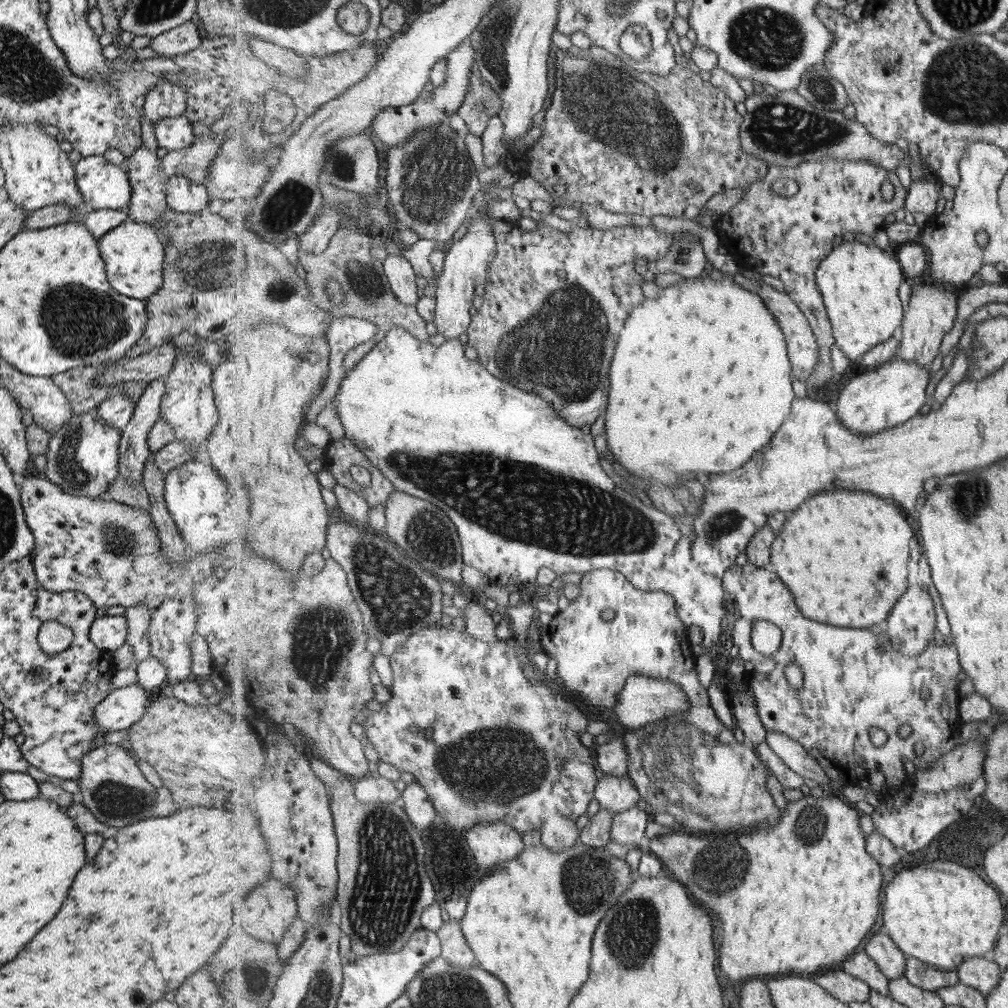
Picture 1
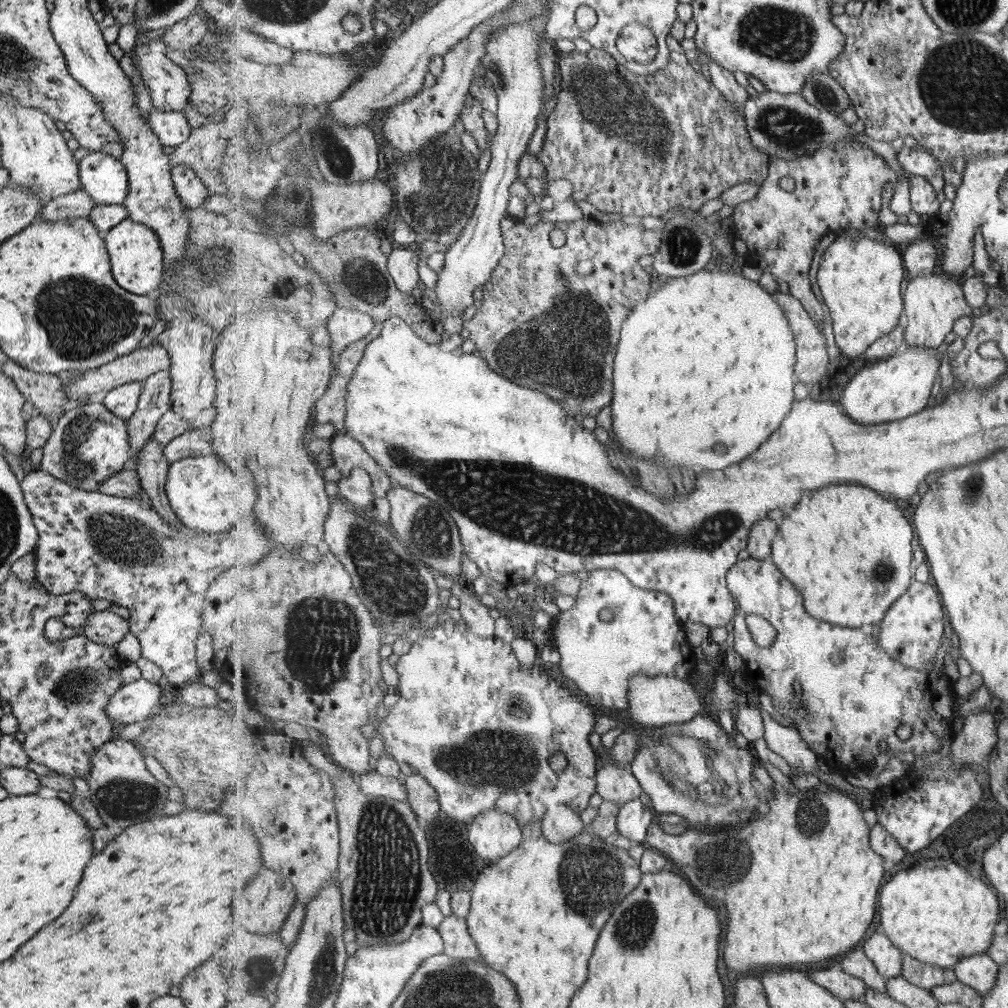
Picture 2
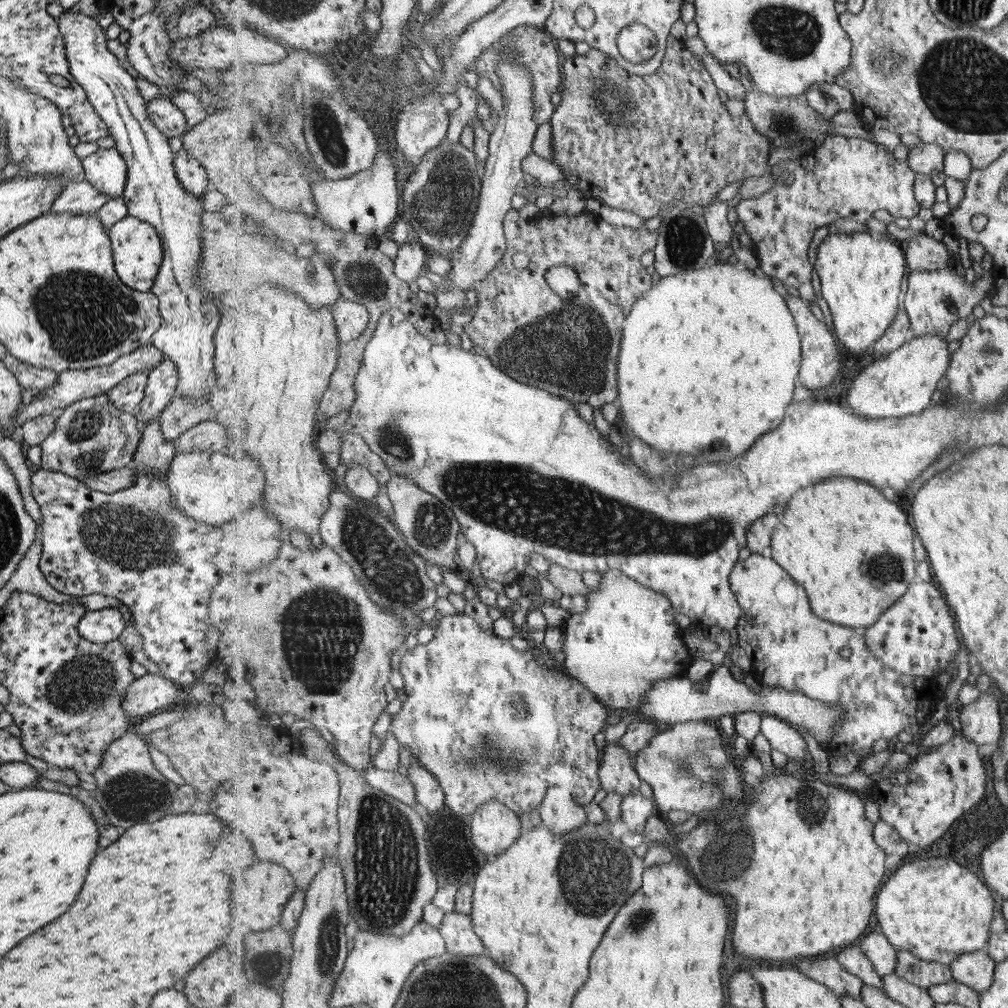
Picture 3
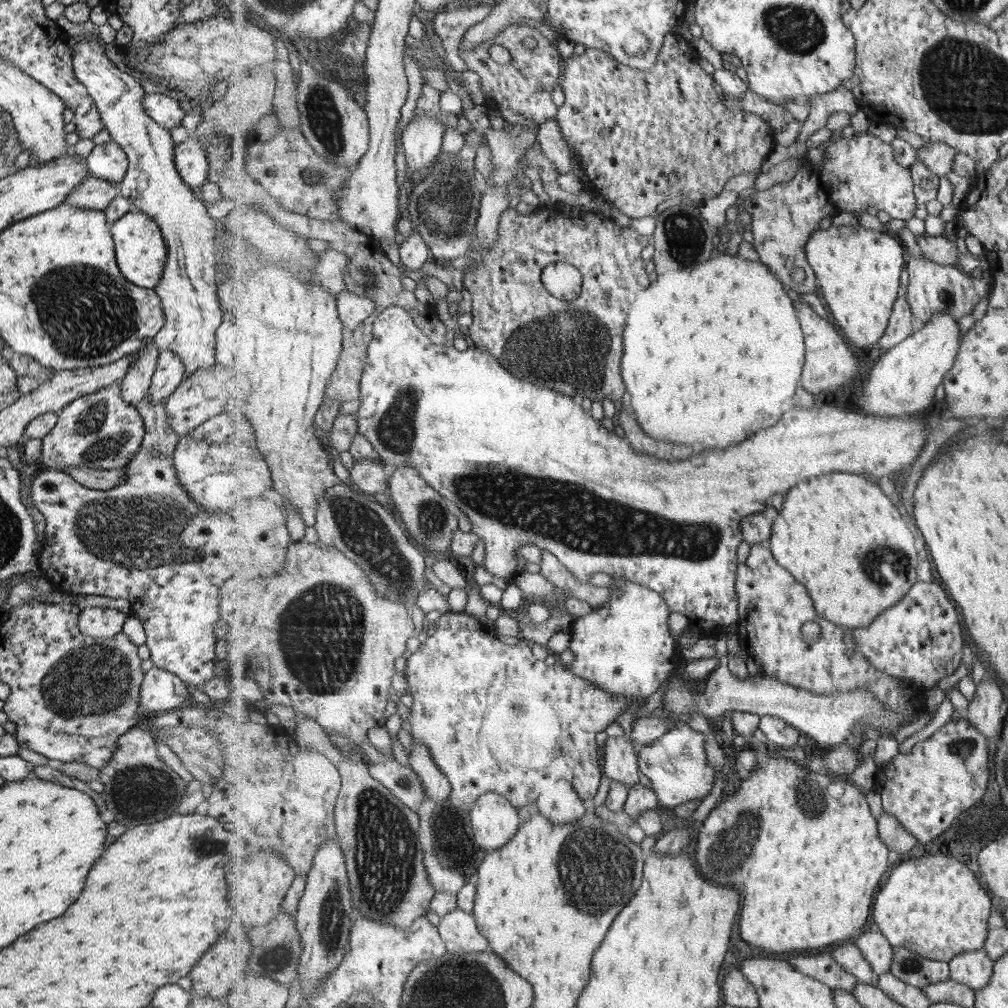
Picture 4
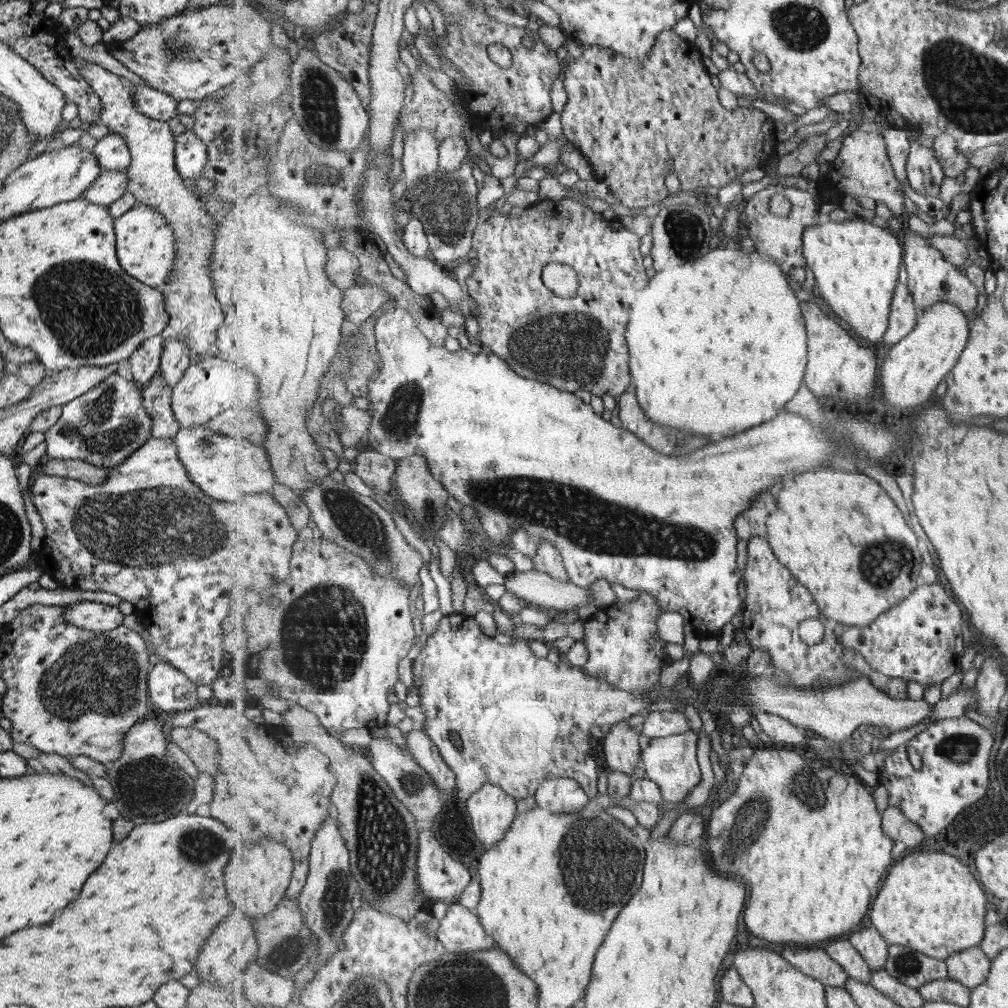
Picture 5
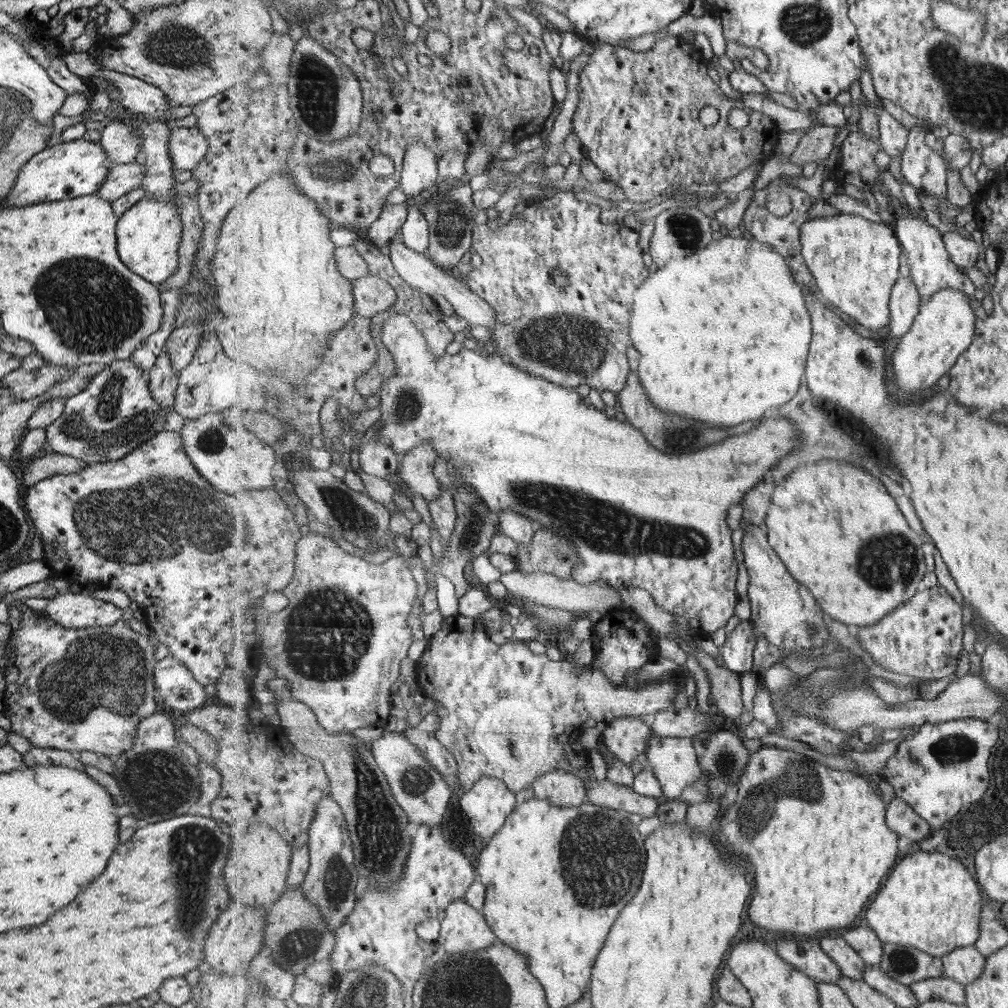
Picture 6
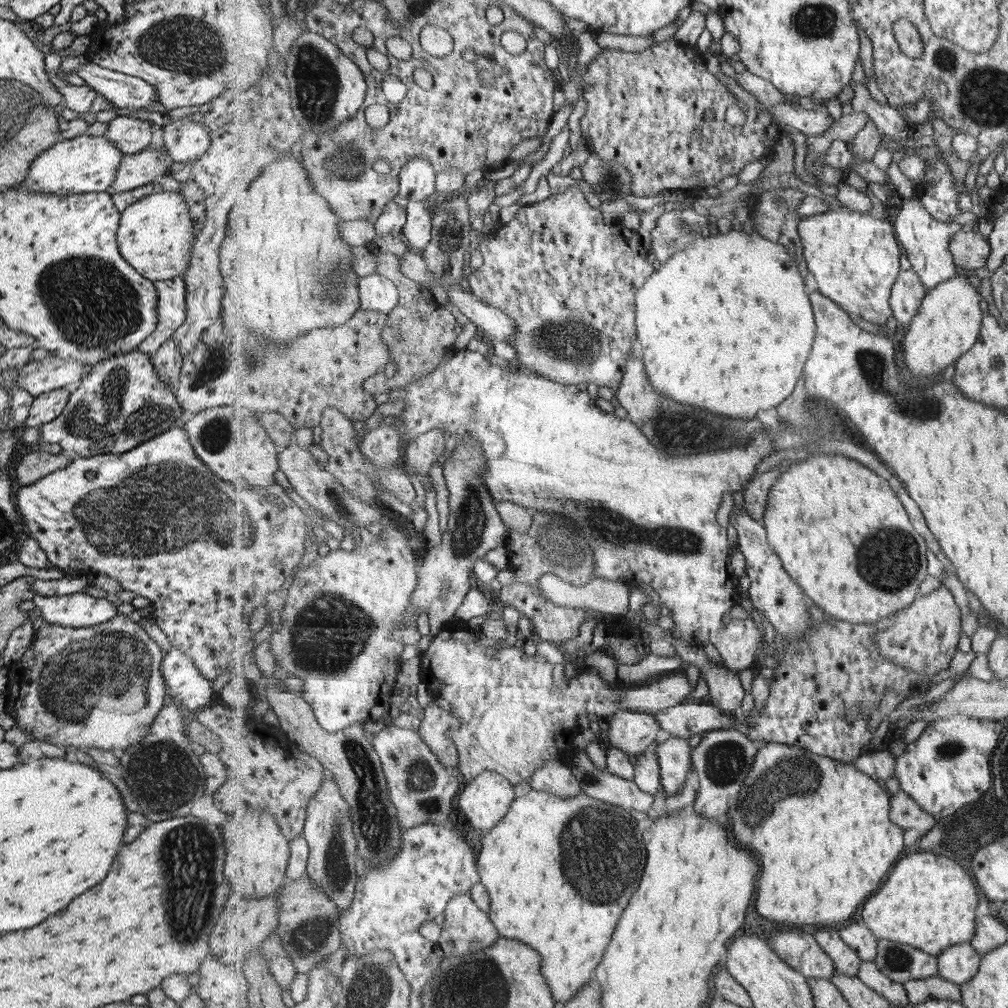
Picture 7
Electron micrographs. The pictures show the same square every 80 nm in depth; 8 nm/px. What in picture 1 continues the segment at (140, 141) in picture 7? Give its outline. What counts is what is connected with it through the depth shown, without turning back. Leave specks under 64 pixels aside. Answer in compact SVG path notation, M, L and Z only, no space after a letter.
M103 155L81 157L74 164L75 186L88 209L127 210L131 188L123 165L109 163Z

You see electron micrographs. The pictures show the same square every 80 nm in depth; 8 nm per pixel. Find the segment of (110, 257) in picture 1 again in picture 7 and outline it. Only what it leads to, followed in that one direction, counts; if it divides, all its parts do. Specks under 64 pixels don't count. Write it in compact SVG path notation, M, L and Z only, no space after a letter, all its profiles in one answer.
M153 190L151 194L126 206L120 212L116 243L125 262L151 282L183 274L190 263L190 247L194 243L194 235L191 216L181 194Z

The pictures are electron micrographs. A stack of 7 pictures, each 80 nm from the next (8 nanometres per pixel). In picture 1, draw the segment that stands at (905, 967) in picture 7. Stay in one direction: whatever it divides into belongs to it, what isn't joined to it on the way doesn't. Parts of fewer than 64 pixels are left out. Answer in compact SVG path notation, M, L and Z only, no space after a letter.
M906 955L906 977L911 984L925 990L937 992L940 988L950 987L959 983L957 970L944 971L932 964L924 963L918 958Z

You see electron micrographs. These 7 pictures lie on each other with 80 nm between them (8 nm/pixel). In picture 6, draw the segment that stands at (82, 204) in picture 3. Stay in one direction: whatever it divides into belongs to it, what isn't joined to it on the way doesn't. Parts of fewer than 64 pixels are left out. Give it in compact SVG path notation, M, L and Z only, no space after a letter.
M137 156L126 163L111 165L105 181L99 185L99 189L93 192L104 201L111 202L119 196L127 194L130 190L139 187L141 177L145 172L141 159Z

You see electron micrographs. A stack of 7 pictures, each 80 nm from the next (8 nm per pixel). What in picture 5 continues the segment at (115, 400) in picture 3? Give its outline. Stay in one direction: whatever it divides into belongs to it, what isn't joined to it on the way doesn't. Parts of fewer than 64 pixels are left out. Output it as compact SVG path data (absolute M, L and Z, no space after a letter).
M162 334L146 338L127 358L125 366L131 382L143 390L151 382L151 375L158 370L162 351Z

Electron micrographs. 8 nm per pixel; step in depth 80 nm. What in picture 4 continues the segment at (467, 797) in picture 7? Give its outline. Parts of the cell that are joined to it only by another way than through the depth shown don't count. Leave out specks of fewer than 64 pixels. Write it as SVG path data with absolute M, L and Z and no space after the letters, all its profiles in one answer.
M489 791L469 812L476 842L488 851L503 848L520 829L516 806L502 794Z

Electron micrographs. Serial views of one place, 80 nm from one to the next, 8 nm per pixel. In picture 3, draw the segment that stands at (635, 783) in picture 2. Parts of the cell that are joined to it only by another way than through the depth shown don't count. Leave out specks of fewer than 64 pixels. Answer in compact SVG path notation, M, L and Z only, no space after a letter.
M620 742L605 746L600 781L607 794L618 792L624 797L635 794L641 788L641 779L636 769L636 758Z

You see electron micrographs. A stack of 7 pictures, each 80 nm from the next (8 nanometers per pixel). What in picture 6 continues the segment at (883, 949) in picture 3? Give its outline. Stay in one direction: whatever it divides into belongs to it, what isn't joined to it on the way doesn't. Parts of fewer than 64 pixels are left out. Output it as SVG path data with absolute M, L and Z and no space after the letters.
M870 927L848 929L843 934L843 938L859 952L867 965L880 964L884 953L884 942Z

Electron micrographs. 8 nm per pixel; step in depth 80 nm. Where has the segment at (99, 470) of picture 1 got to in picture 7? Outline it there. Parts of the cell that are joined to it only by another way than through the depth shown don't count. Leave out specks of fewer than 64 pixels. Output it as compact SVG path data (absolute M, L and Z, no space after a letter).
M135 348L111 358L96 362L81 380L77 390L68 394L63 411L51 422L39 426L41 444L57 444L63 451L73 452L75 457L87 458L97 454L123 454L150 438L165 432L182 414L174 392L157 378L151 358Z

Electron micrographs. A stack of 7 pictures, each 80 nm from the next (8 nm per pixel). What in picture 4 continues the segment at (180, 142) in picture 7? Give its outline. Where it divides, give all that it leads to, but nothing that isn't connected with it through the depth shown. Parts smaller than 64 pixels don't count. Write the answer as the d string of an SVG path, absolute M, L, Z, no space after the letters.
M194 138L173 147L174 165L181 181L189 188L201 188L208 180L208 161Z

